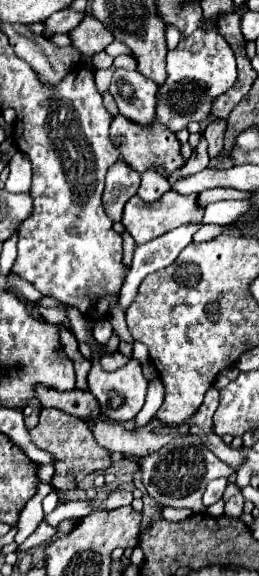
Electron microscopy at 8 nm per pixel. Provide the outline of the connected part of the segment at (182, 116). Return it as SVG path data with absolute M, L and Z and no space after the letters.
M204 20L192 36L182 38L178 48L168 52L166 64L168 80L164 88L158 90L156 120L168 126L172 132L186 128L190 120L204 120L210 114L212 100L216 100L216 96L224 94L236 82L236 58L232 56L228 42L216 32L216 28L212 28L212 24L204 26Z

